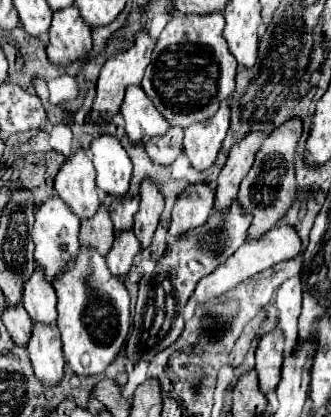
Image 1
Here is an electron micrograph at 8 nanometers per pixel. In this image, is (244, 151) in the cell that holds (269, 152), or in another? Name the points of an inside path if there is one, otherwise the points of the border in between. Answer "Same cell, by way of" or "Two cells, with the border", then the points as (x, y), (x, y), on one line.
Two cells, with the border (237, 200), (240, 183), (252, 168), (255, 154), (264, 142), (265, 136)

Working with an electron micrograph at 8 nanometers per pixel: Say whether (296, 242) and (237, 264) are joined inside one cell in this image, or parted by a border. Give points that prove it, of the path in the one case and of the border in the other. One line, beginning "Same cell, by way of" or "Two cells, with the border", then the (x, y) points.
Same cell, by way of (267, 250)

